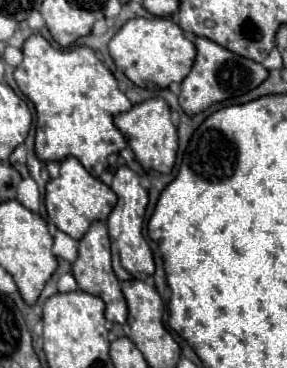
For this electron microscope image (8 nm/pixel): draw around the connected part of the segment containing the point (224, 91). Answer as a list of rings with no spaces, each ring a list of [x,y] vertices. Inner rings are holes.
[[[194,38],[194,44],[196,44],[196,60],[190,74],[182,80],[182,92],[178,96],[180,108],[186,114],[198,114],[214,102],[222,102],[230,96],[240,96],[268,78],[268,70],[262,64],[252,62],[248,58],[240,58],[238,54],[232,54],[230,50],[222,48],[220,44],[208,38]]]

